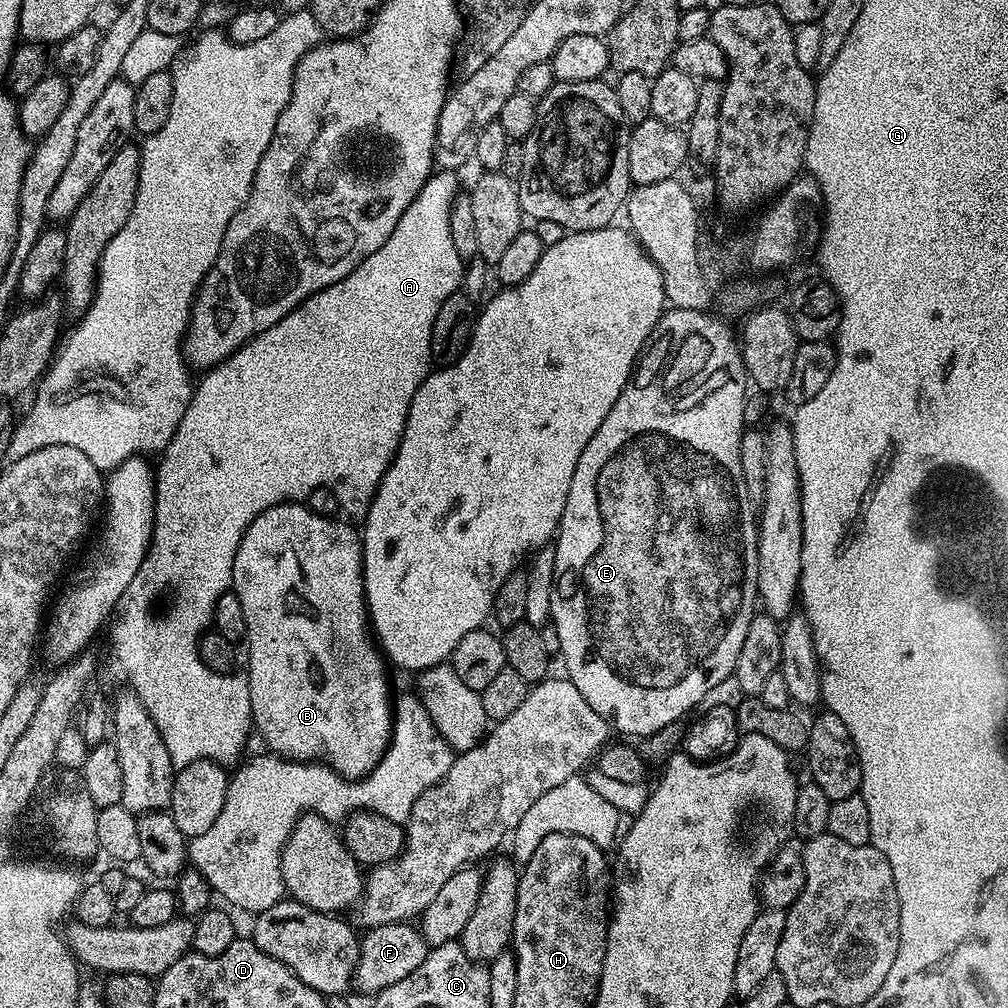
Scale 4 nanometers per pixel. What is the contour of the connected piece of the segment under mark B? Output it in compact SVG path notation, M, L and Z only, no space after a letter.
M304 502L275 504L254 518L254 522L240 537L238 554L232 567L231 591L235 592L238 602L242 602L242 614L246 614L246 645L248 644L249 680L248 710L250 724L264 739L269 753L283 756L286 760L315 762L326 764L340 776L348 780L359 780L374 766L378 766L380 757L388 749L392 739L394 719L394 696L388 693L388 672L384 669L385 657L374 639L368 618L368 601L364 599L364 541L361 533L351 528L353 525L344 518L333 518L314 514Z

